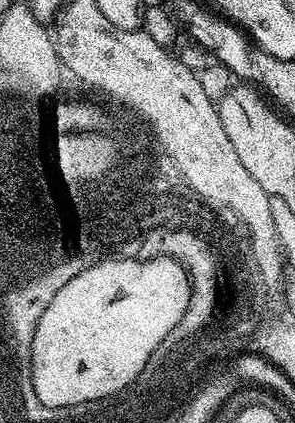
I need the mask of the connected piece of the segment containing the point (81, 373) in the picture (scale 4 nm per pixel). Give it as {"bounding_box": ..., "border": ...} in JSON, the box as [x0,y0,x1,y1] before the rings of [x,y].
{"bounding_box":[32,259,190,407],"border":[[[148,259],[144,262],[137,260],[135,263],[103,263],[98,265],[95,261],[89,262],[83,271],[70,281],[62,289],[58,290],[57,296],[47,306],[38,321],[37,331],[34,333],[32,343],[32,379],[34,391],[40,401],[47,406],[66,407],[76,406],[79,403],[93,403],[96,400],[119,396],[127,392],[146,366],[148,358],[154,353],[159,343],[174,329],[180,316],[184,313],[186,296],[190,291],[190,280],[179,262],[161,259]]]}

